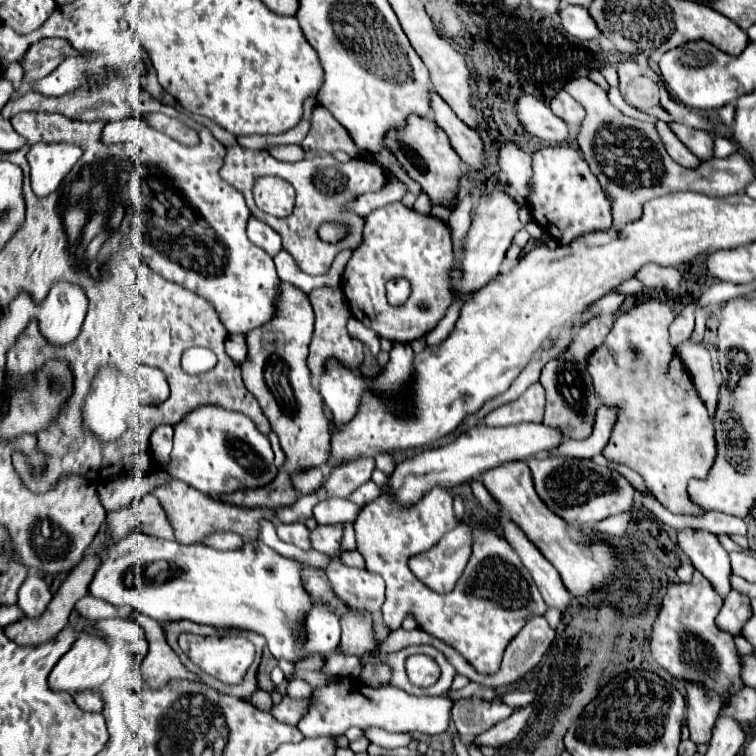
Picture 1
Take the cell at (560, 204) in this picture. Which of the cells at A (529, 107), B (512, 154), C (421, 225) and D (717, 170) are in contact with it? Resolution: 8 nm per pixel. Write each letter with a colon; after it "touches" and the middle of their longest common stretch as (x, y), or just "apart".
A: touches (554, 143)
B: touches (531, 172)
C: apart
D: touches (599, 184)

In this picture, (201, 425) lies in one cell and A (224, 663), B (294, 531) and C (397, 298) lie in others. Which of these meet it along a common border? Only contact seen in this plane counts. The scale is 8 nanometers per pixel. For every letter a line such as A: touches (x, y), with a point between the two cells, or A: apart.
A: apart
B: apart
C: apart

